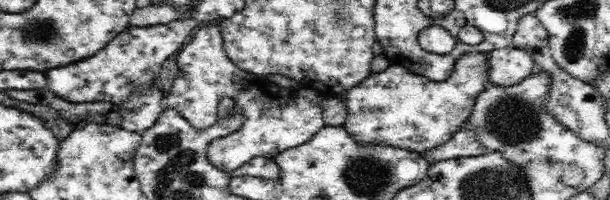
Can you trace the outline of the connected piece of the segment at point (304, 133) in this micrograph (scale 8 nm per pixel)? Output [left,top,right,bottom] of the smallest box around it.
[166,23,324,172]

